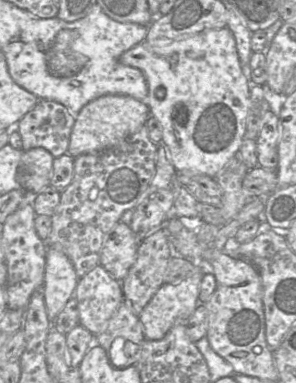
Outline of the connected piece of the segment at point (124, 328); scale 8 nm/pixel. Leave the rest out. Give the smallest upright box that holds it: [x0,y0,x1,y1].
[95,299,145,358]

